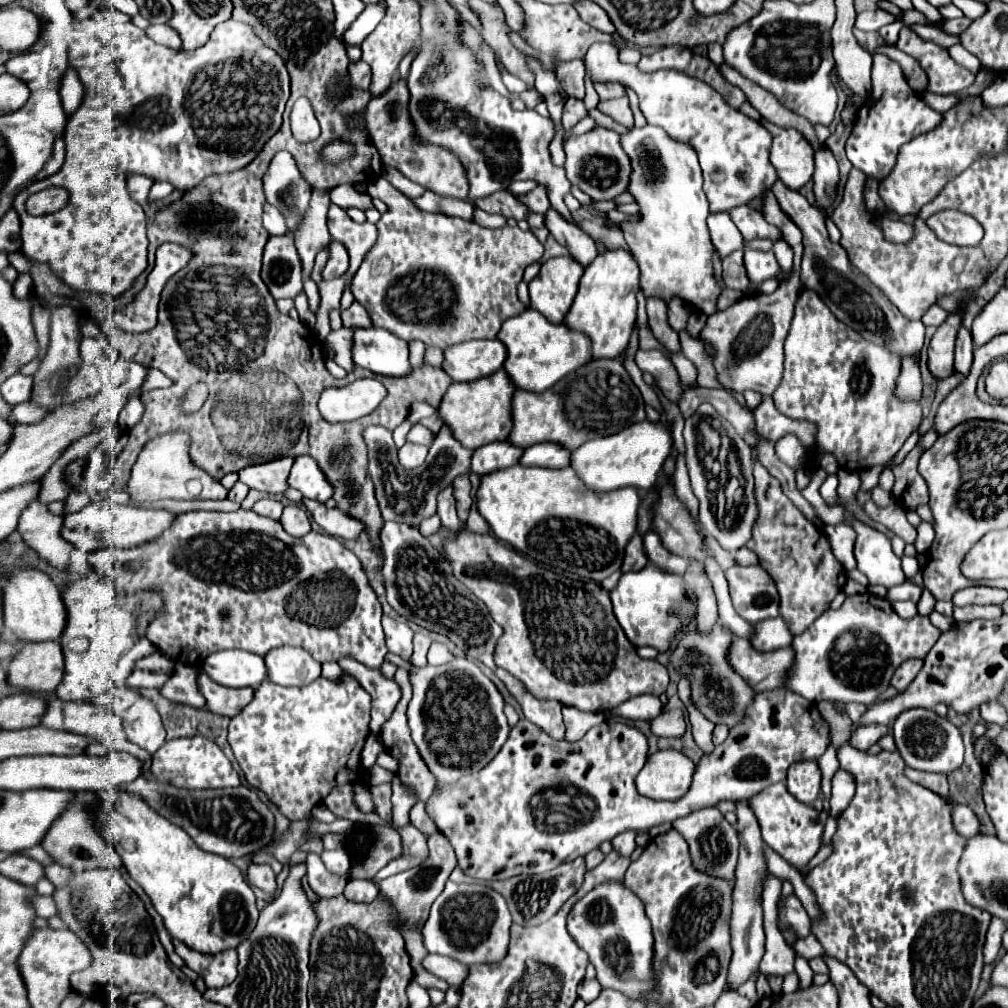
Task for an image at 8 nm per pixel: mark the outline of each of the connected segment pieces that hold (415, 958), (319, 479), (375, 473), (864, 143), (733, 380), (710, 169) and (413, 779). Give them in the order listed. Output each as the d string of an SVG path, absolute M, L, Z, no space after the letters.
M441 832L431 834L427 844L431 846L431 856L417 868L411 868L411 870L405 870L401 874L381 880L377 898L387 900L395 910L395 928L405 940L405 946L407 946L407 952L411 958L411 966L416 974L414 980L425 989L438 988L445 992L448 984L440 978L434 978L421 966L421 958L425 958L425 946L421 942L421 926L423 926L425 918L429 916L429 906L441 894L451 870L457 866L457 858L453 854L453 846L449 846L449 840Z
M299 456L291 468L289 484L297 488L305 498L327 502L333 496L333 486L327 482L323 470L311 456Z
M443 424L437 438L431 444L427 464L415 470L405 470L397 458L397 446L393 444L393 432L383 426L367 426L363 430L363 440L369 450L369 476L375 484L375 498L379 502L379 510L383 520L395 522L411 522L411 526L419 524L421 518L427 518L437 510L437 490L445 486L445 482L453 482L459 474L471 472L473 450L463 448L459 440L455 440L451 428Z
M883 54L872 55L871 81L869 98L873 106L861 106L857 110L853 132L845 142L845 152L857 170L883 180L893 170L899 148L919 134L935 130L941 124L943 114L929 108L923 98L911 90L901 66Z
M765 194L763 206L765 220L775 224L781 230L783 240L793 248L793 272L781 282L773 294L749 294L737 300L723 312L717 312L707 318L707 324L701 332L701 338L711 342L715 348L715 370L719 382L737 392L755 390L759 394L773 394L783 374L783 342L793 320L793 308L803 290L800 281L800 265L803 255L803 235L801 230L791 222L791 218L779 208L775 196Z
M595 42L593 46L589 46L589 50L585 54L585 62L591 72L591 80L597 80L597 82L613 80L613 82L621 82L621 84L629 86L631 90L635 90L639 96L641 112L645 114L647 122L653 126L661 126L671 138L689 144L697 152L699 164L703 170L703 178L705 178L703 190L711 204L711 212L725 212L735 206L749 204L753 198L759 198L765 190L771 190L771 186L779 180L773 164L769 162L771 134L757 120L731 108L719 92L715 92L707 82L703 82L699 78L687 76L685 72L679 72L679 70L657 70L651 74L639 72L635 66L621 64L617 54L619 54L617 48L613 48L613 44L607 44L607 42Z
M399 668L399 670L397 670L397 674L395 674L395 680L397 680L397 684L401 686L403 696L401 696L401 700L399 700L399 704L397 704L397 708L395 708L393 716L385 722L381 736L383 736L383 740L385 740L385 750L387 750L391 756L395 756L395 758L399 760L399 776L401 776L401 780L403 780L405 784L411 784L411 786L415 788L417 798L419 798L421 802L425 802L425 798L429 798L429 794L431 794L431 792L433 792L433 788L437 786L437 778L431 774L431 770L427 768L425 760L421 758L421 754L419 754L419 750L417 750L415 742L411 740L409 726L405 724L407 704L409 704L409 700L411 700L411 682L409 682L409 672L407 672L405 668Z

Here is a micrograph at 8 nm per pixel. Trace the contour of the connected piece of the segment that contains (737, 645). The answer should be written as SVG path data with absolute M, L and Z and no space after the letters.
M735 636L727 652L727 662L755 692L775 690L781 688L781 678L785 678L785 670L793 662L793 648L757 654L747 638Z

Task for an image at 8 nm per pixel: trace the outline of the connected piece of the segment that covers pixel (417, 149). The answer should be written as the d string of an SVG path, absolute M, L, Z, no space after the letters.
M403 80L395 82L383 96L369 100L367 104L367 128L371 134L371 142L377 148L381 162L385 166L397 168L409 180L421 184L423 188L439 194L439 196L455 196L467 198L467 178L463 166L449 154L449 150L441 150L435 146L419 146L413 134L413 126L407 114L409 90Z

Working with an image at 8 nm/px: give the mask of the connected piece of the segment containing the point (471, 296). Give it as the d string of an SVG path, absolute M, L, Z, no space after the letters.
M385 178L371 182L367 194L383 200L389 210L377 222L377 242L359 266L351 290L355 300L367 308L375 328L391 330L407 342L421 340L427 346L445 350L467 340L493 340L507 318L513 318L525 310L517 298L517 284L523 280L525 268L543 256L543 244L533 236L533 232L523 232L517 226L489 230L461 218L421 212Z

